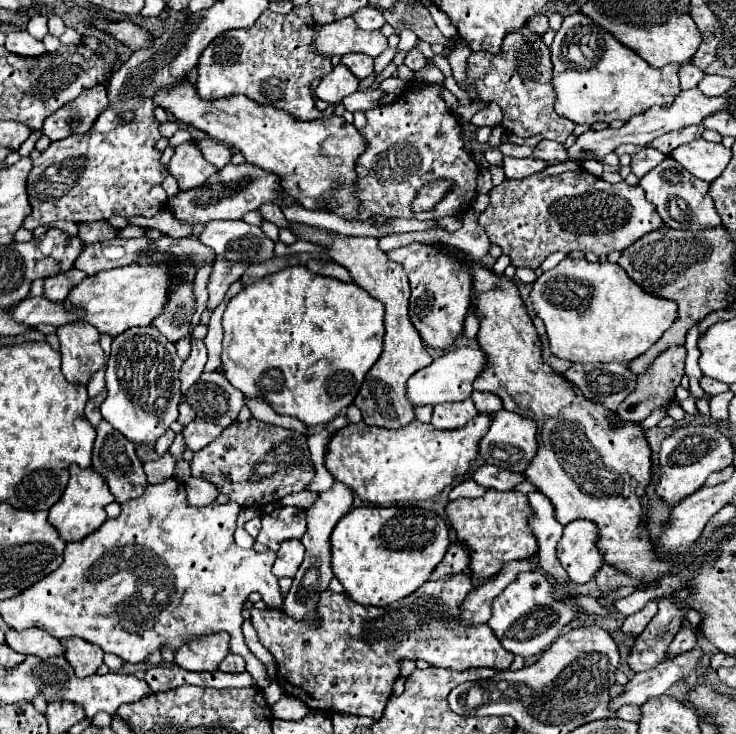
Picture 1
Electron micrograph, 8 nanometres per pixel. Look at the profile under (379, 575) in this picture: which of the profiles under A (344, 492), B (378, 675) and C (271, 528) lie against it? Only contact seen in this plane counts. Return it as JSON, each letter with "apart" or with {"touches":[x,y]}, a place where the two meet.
{"A":{"touches":[331,544]},"B":{"touches":[387,604]},"C":"apart"}

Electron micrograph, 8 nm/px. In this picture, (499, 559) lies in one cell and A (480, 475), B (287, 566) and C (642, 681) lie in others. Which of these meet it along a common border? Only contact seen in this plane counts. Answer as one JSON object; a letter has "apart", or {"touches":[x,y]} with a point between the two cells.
{"A":{"touches":[499,490]},"B":"apart","C":"apart"}

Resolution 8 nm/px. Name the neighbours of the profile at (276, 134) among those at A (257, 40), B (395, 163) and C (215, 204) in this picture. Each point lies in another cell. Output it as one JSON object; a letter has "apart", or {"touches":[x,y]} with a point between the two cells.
{"A":{"touches":[256,102]},"B":{"touches":[355,175]},"C":{"touches":[279,177]}}

